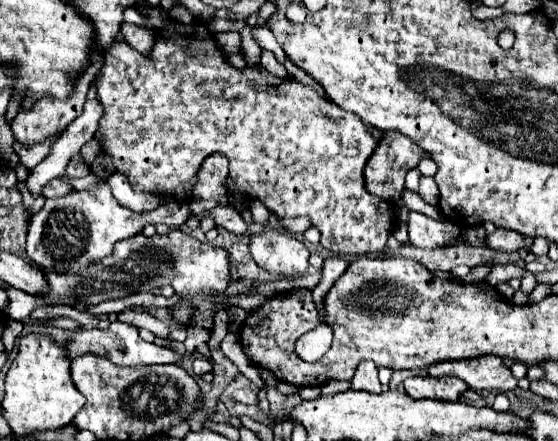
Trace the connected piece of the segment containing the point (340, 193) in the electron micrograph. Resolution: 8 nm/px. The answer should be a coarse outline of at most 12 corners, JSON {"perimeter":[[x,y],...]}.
{"perimeter":[[205,22],[101,52],[95,138],[135,192],[189,204],[201,164],[321,246],[379,254],[353,112]]}

